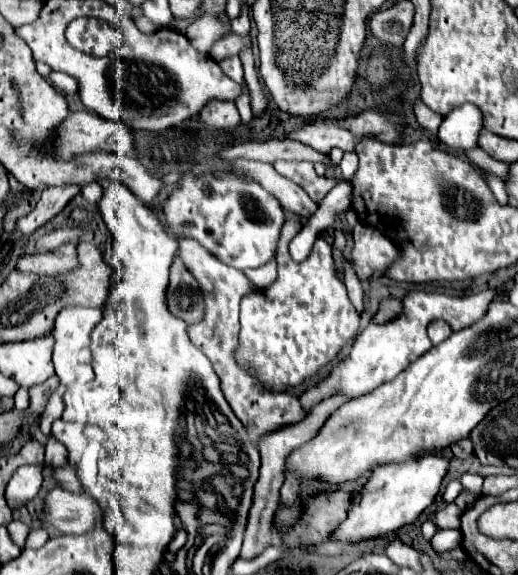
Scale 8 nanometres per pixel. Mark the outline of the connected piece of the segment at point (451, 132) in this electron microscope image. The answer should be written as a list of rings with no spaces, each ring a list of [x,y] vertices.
[[[463,104],[443,118],[437,136],[453,150],[469,150],[477,146],[477,134],[481,128],[481,112],[477,106]]]

